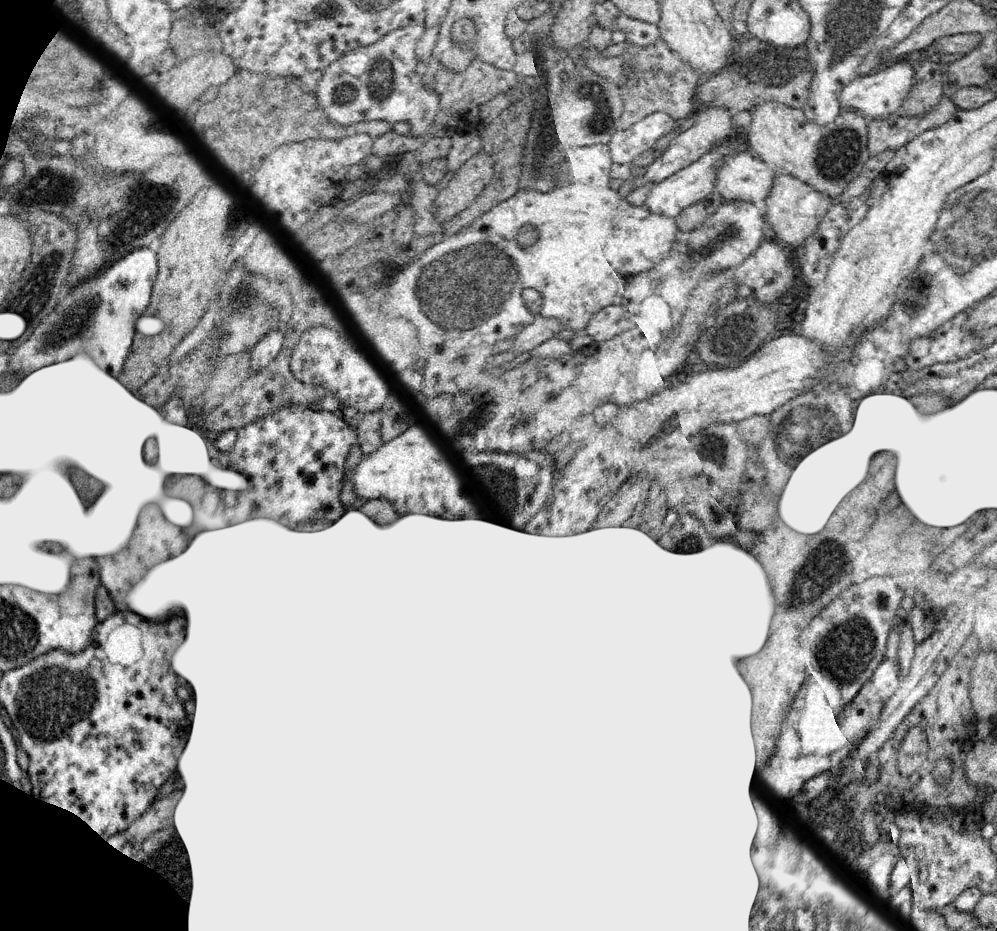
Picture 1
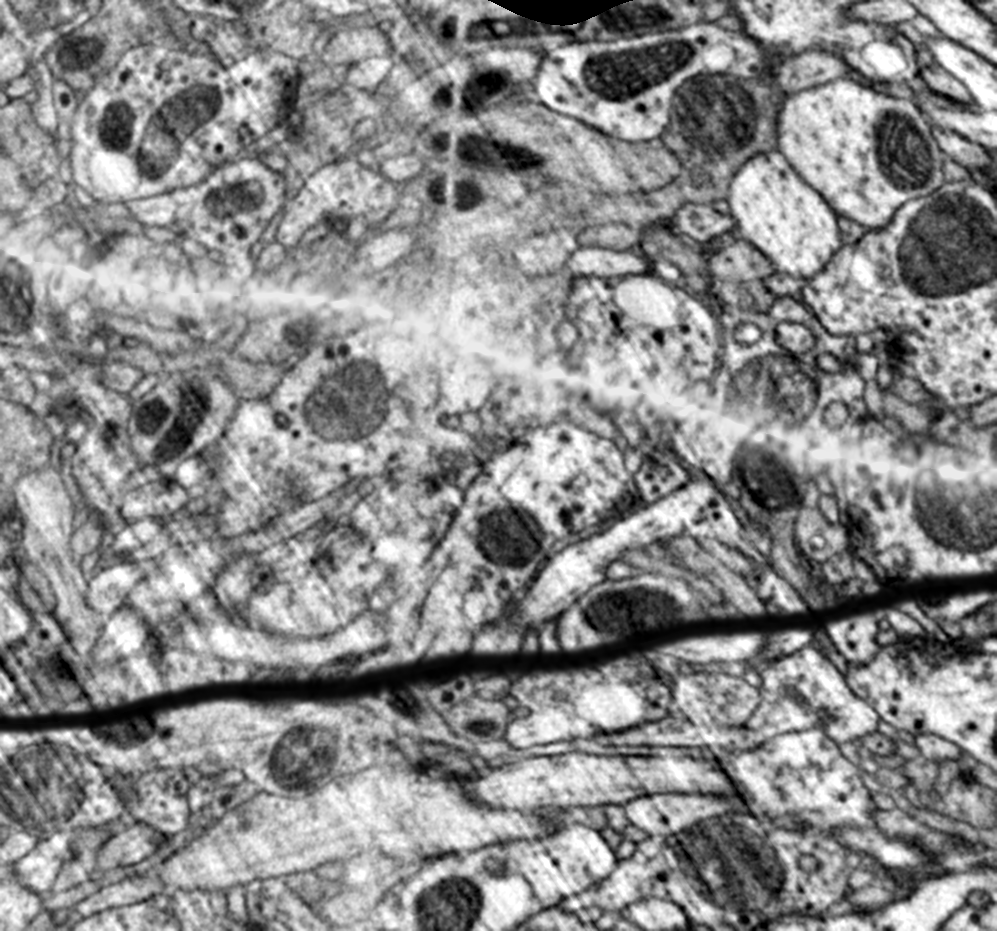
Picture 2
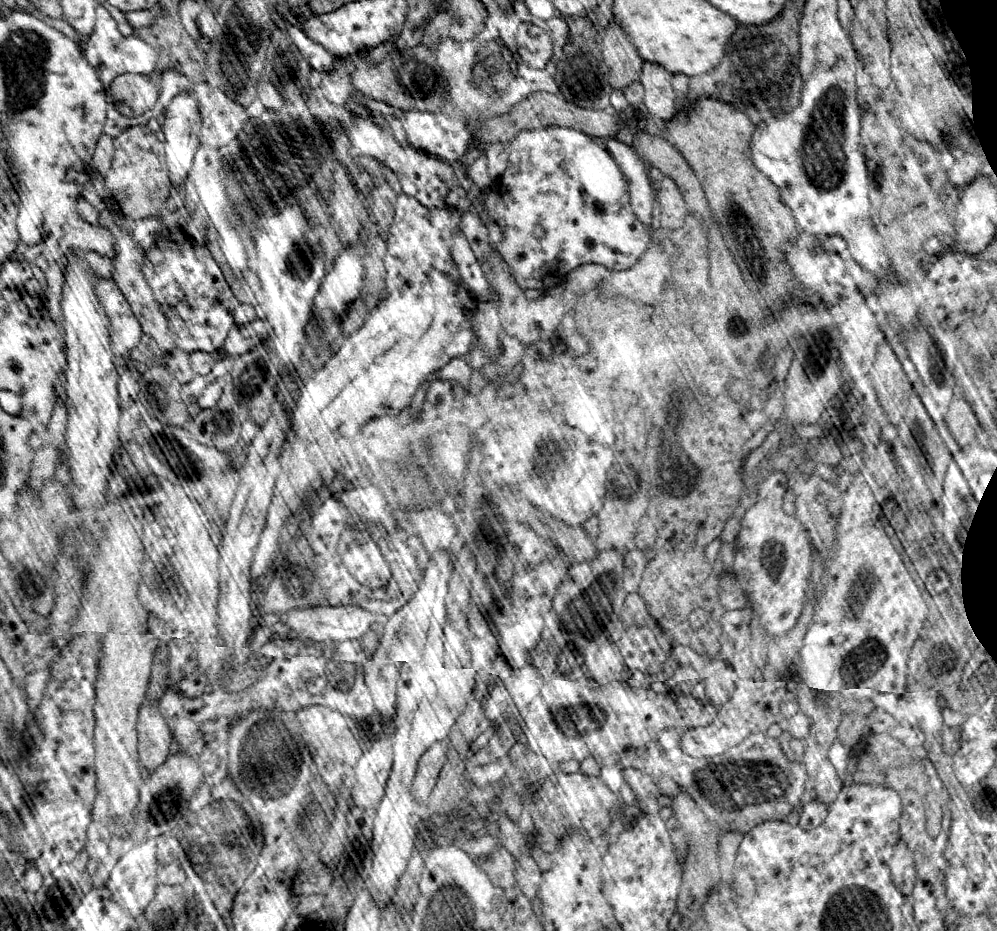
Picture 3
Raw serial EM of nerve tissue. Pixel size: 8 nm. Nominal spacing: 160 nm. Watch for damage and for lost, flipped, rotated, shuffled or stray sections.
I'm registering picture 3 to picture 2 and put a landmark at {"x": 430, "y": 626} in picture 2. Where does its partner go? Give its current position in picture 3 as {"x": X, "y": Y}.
{"x": 324, "y": 423}

